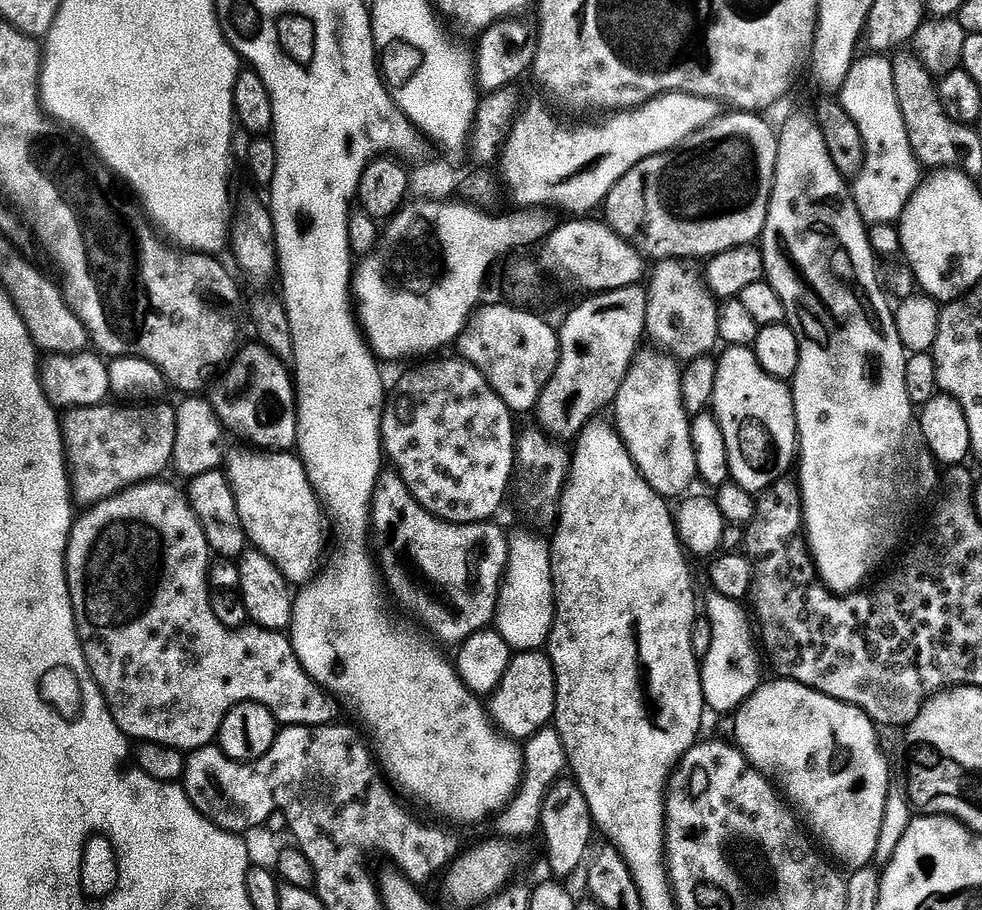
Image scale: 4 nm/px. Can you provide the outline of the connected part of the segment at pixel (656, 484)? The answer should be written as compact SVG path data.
M651 347L637 352L632 359L616 395L614 427L649 486L665 498L680 498L688 492L692 479L695 481L698 476L696 452L691 440L692 421L682 398L682 368L676 357L659 347Z

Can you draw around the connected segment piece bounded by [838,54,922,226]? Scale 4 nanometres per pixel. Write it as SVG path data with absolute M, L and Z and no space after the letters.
M867 54L853 59L844 78L844 87L839 89L838 100L843 104L850 118L861 131L862 146L864 146L864 169L860 172L860 185L855 185L854 195L860 212L869 225L888 224L899 221L910 198L916 193L916 187L922 179L922 165L916 159L912 143L906 130L906 122L902 118L902 110L898 106L898 94L894 90L894 70L892 60L884 54Z

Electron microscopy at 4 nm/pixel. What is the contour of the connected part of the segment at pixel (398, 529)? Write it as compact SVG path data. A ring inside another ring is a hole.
M393 468L383 469L372 495L373 529L380 528L380 542L404 548L416 556L416 564L424 572L424 580L432 584L432 592L444 592L444 608L448 608L447 645L456 646L487 629L495 619L497 598L508 564L508 534L496 522L452 524L430 514L412 494Z

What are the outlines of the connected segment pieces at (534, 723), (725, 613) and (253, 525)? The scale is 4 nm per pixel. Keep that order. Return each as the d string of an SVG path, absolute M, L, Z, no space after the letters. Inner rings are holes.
M543 651L516 652L502 682L490 697L493 724L517 742L527 742L541 728L549 727L556 714L556 675Z
M713 596L706 602L706 619L711 624L711 646L707 654L701 659L700 681L702 682L705 705L712 711L728 712L736 711L741 704L748 700L760 687L760 648L756 639L756 632L749 611L744 610L744 604L734 599L726 599L721 596Z
M240 447L244 448L234 449L229 456L227 453L226 475L242 518L244 533L248 535L251 547L266 554L289 584L303 586L317 575L316 563L324 552L326 520L319 495L312 489L299 455L291 451Z

